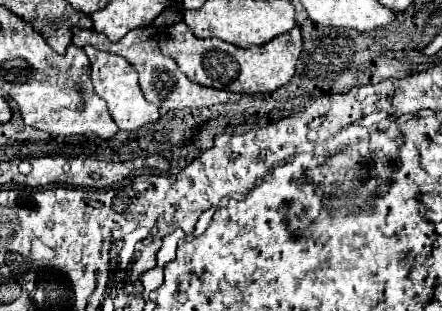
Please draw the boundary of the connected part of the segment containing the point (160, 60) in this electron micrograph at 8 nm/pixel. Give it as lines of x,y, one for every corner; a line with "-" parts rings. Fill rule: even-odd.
74,27
72,31
72,43
78,47
84,45
94,45
96,49
104,49
110,53
116,53
120,57
124,57
128,63
132,63
138,71
140,77
140,89
144,93
144,97
158,105
160,109
168,111
168,109
186,109
186,107
212,107
216,103
228,103
228,101
240,101
242,95
238,93
230,93
230,91
218,91
212,87
204,87
198,83
192,83
174,63
174,59
166,57
160,49
158,49
158,29
156,27
142,27
142,29
132,29
126,37
122,37
122,41
114,43
110,41
104,33
92,31
92,29
82,29
82,27

